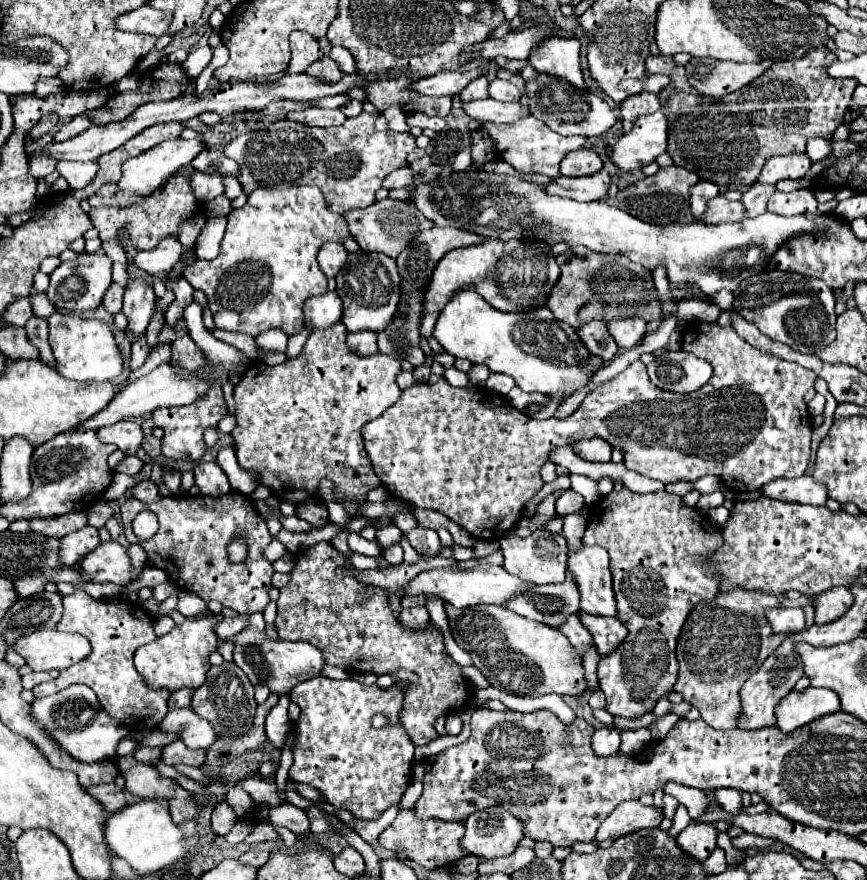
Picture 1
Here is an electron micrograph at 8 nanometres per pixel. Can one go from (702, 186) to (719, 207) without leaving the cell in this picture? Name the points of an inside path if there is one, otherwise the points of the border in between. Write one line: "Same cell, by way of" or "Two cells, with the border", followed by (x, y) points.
Two cells, with the border (702, 222), (709, 201), (711, 201), (711, 199), (714, 199), (715, 197), (717, 197), (717, 195), (720, 194)

